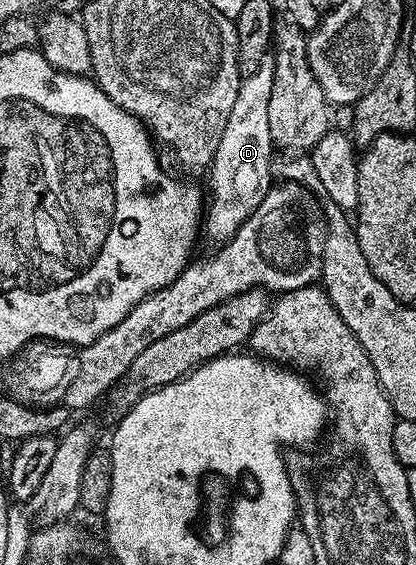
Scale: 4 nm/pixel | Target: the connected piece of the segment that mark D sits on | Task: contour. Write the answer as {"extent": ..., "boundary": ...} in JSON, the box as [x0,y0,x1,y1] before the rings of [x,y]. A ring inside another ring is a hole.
{"extent":[203,56,275,243],"boundary":[[[272,56],[265,57],[253,73],[242,76],[239,95],[235,95],[235,104],[231,107],[231,116],[227,119],[227,127],[223,127],[223,139],[219,139],[219,147],[213,156],[213,163],[207,170],[209,177],[209,193],[207,189],[207,204],[203,209],[203,237],[216,243],[224,243],[239,231],[239,227],[252,215],[255,207],[263,203],[263,195],[271,188],[275,181],[275,162],[273,153],[275,146],[271,139],[271,122],[267,116],[269,101],[271,100],[271,83],[274,82]]]}

